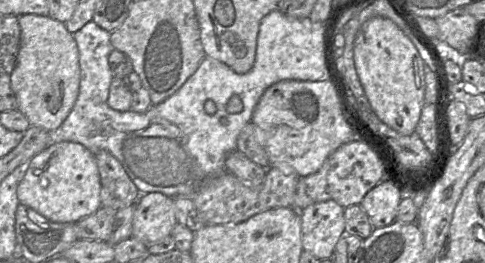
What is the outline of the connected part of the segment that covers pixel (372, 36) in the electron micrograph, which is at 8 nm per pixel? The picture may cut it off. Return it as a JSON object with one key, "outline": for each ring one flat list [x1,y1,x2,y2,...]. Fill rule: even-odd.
{"outline":[[374,17,359,29,353,49,358,78,379,119,402,135,415,132,425,96,425,63,412,41,391,20]]}

